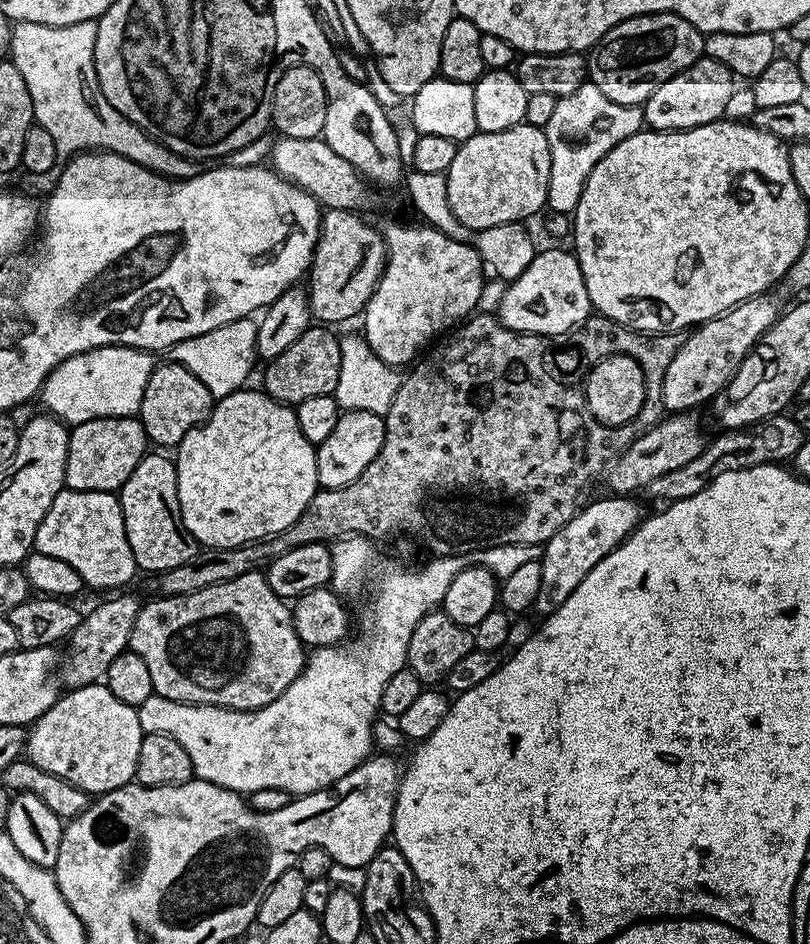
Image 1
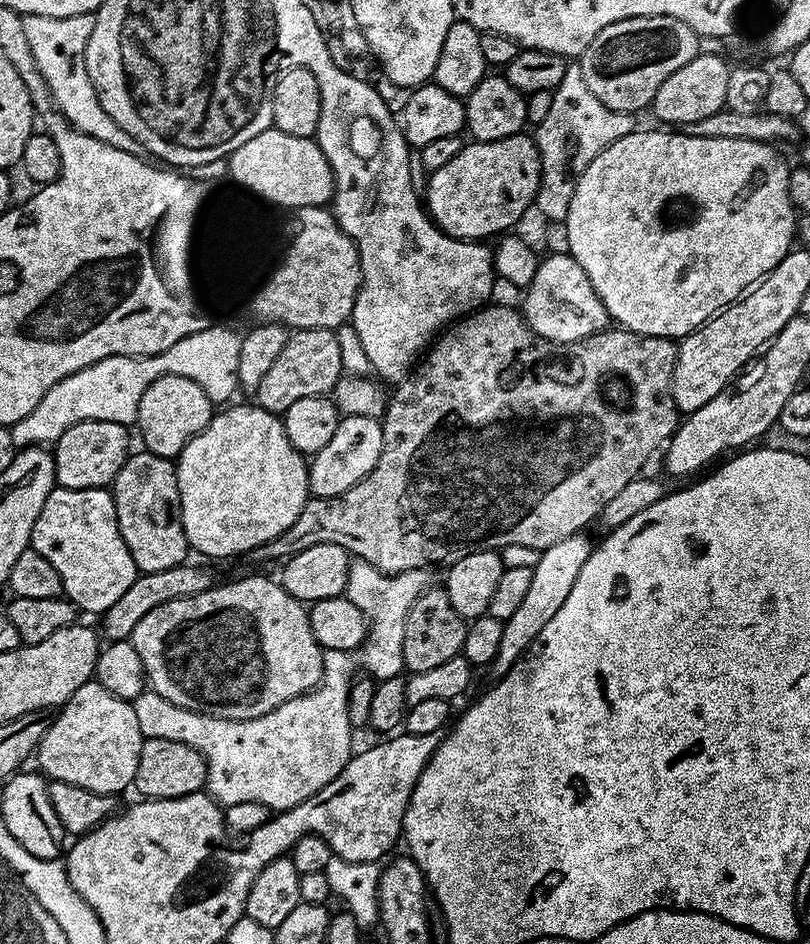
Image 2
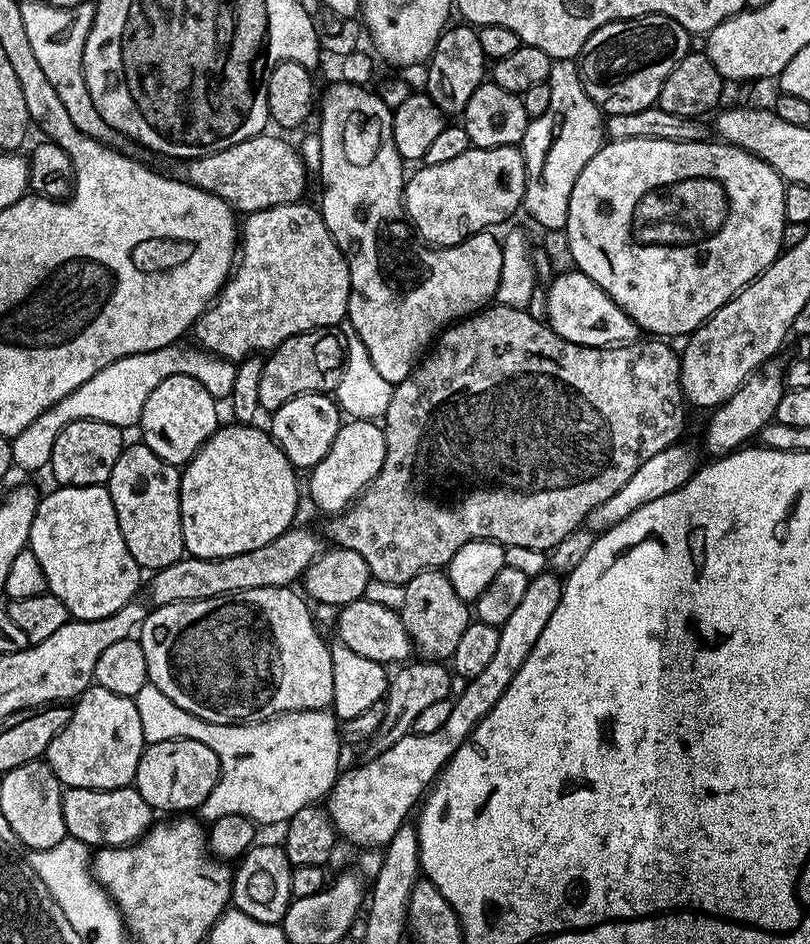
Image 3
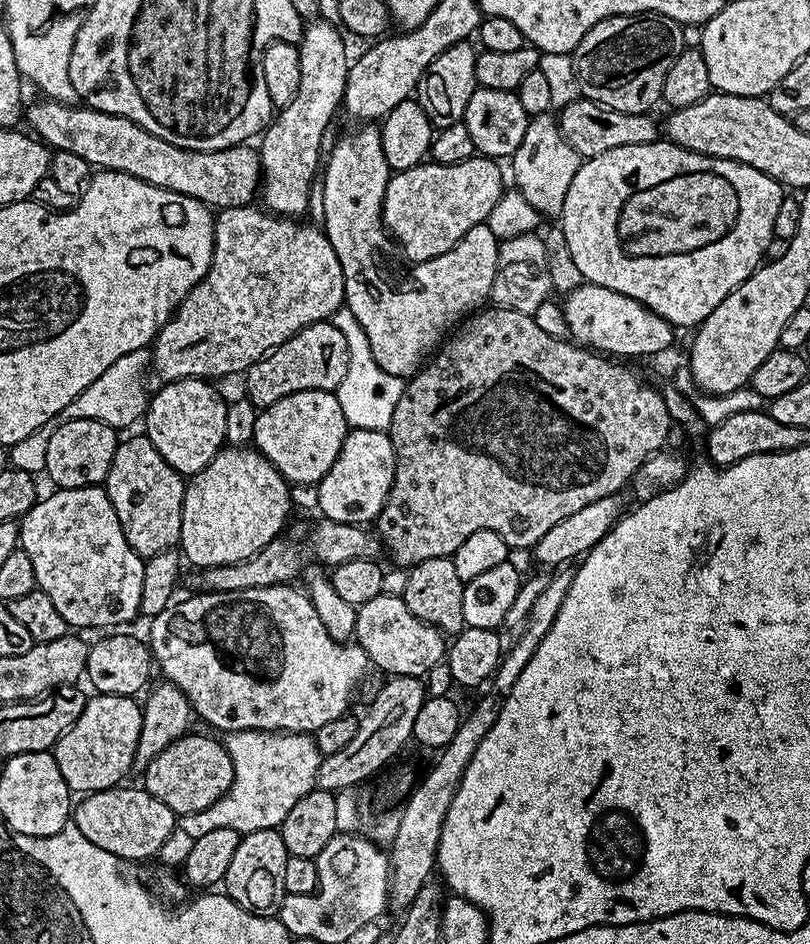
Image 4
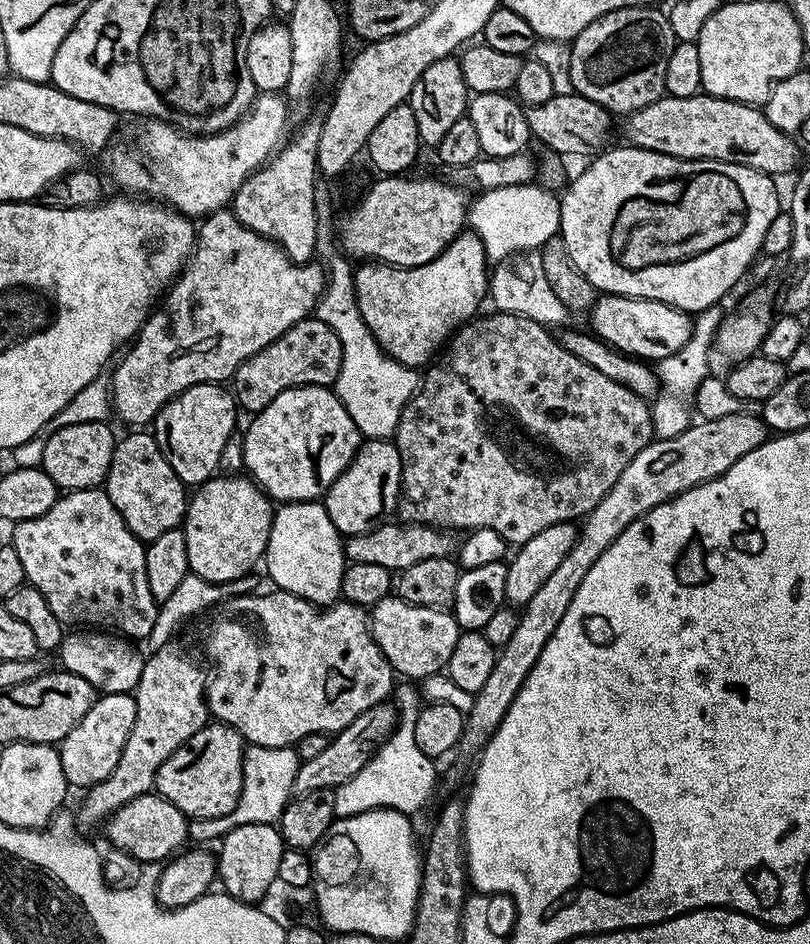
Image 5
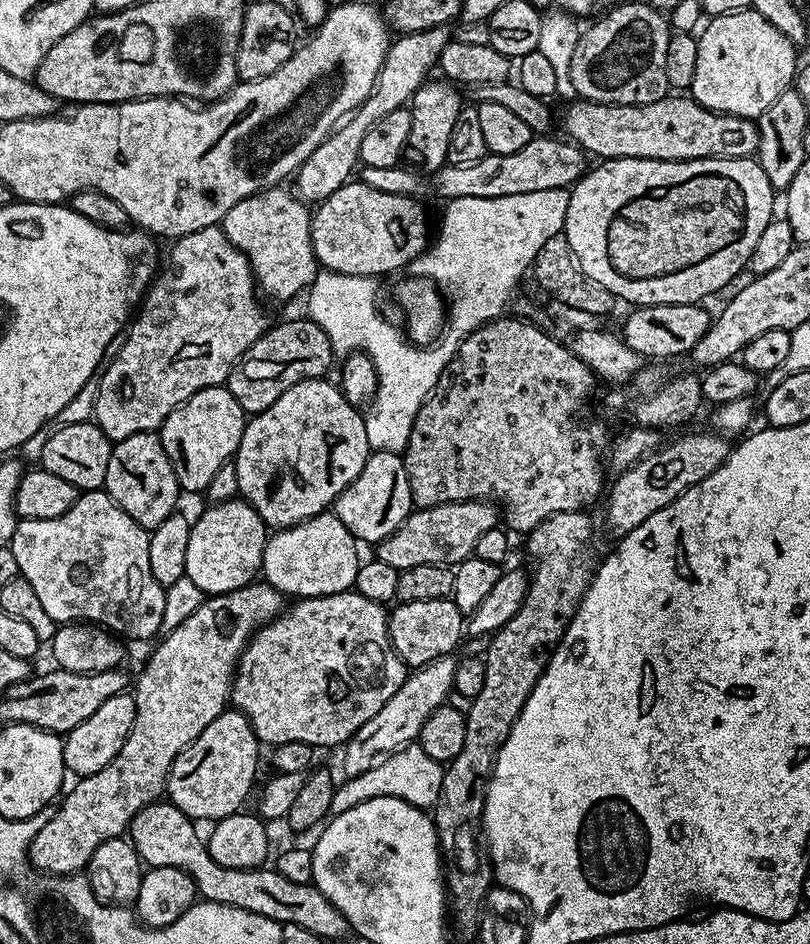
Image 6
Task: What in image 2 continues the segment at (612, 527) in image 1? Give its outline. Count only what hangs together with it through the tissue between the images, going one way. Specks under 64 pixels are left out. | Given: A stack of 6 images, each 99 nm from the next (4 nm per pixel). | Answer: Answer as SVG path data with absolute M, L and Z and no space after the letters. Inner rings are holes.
M577 534L562 538L562 542L554 542L554 546L540 552L538 562L531 568L532 577L524 600L519 604L518 611L504 621L502 646L490 665L497 677L502 677L511 670L513 664L534 642L534 638L538 638L542 626L546 626L546 622L550 622L550 618L558 614L562 602L566 602L566 597L570 595L574 582L578 582L578 574L582 574L582 566L586 566L586 558L590 558L593 547L594 540L588 534Z

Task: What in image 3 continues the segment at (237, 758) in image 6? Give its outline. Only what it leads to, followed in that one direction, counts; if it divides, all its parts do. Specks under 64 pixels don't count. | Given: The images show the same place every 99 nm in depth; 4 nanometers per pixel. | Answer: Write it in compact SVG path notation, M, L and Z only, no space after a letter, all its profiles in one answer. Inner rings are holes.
M167 740L147 745L138 762L134 786L157 813L188 814L206 802L220 777L218 754L193 740Z

